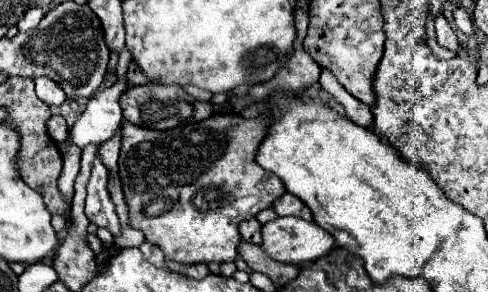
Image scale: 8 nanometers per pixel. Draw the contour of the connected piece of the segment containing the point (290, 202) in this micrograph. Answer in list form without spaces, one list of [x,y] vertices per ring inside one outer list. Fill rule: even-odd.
[[[285,192],[279,200],[275,200],[273,210],[275,210],[279,216],[299,216],[299,218],[305,218],[305,220],[313,220],[313,214],[311,214],[311,210],[305,206],[305,202],[301,202],[301,200],[299,200],[297,196],[293,196],[291,192]]]

